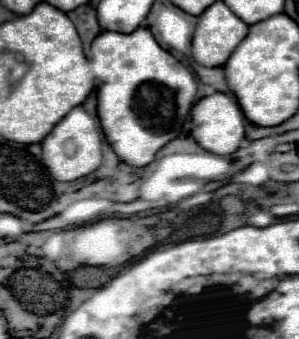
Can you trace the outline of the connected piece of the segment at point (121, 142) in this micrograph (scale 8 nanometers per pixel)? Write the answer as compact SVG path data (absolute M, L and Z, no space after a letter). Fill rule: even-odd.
M138 28L132 34L102 32L92 42L90 62L100 82L98 118L108 144L130 166L150 164L156 152L180 134L196 96L194 76L158 46L148 28Z

